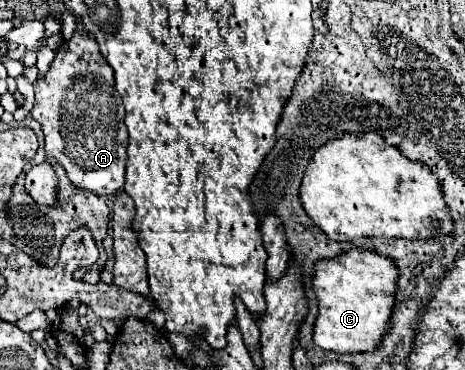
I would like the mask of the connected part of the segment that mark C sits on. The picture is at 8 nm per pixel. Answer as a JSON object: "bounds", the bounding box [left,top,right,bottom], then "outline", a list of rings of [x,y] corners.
{"bounds":[313,247,399,353],"outline":[[[359,247],[335,259],[315,263],[313,285],[319,299],[319,317],[313,327],[313,343],[319,345],[321,349],[335,351],[335,353],[363,353],[379,347],[379,343],[391,329],[391,313],[393,313],[391,307],[395,305],[397,279],[399,279],[399,269],[395,263],[391,263],[389,257],[381,257],[373,251],[359,249]]]}

